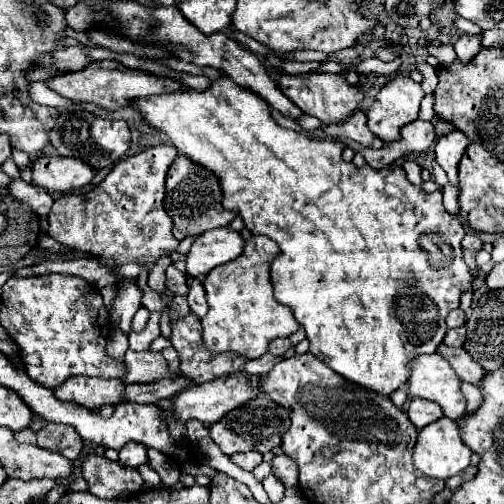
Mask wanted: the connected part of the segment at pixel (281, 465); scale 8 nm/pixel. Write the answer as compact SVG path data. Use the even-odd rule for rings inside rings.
M284 454L274 456L272 462L270 462L270 466L272 466L272 474L274 474L286 488L296 486L296 482L298 482L298 470L296 470L296 464L294 464L288 456L284 456Z

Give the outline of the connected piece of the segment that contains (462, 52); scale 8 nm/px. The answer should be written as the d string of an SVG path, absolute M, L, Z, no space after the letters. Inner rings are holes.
M464 34L464 36L460 36L454 42L454 50L456 50L458 58L462 62L466 62L466 60L474 58L480 52L480 48L482 48L480 42L482 42L482 36L480 34Z

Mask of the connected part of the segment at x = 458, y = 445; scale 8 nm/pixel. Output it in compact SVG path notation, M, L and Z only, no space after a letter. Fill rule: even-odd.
M440 418L418 434L414 466L428 478L446 480L470 464L472 452L460 440L460 428L450 418Z

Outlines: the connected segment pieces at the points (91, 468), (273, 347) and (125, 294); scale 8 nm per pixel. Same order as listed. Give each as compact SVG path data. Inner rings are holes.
M88 454L82 462L82 476L88 482L88 492L98 498L118 498L124 492L138 492L142 478L136 468L122 466L106 456Z
M274 338L274 340L270 342L268 352L270 352L270 354L274 354L274 356L284 356L290 348L292 348L292 344L290 344L290 340L288 340L288 338Z
M124 280L118 286L120 286L120 294L116 296L116 310L114 312L122 316L122 320L118 324L120 330L124 334L130 334L130 322L132 322L132 316L136 314L136 310L140 308L142 292L140 292L136 280Z

